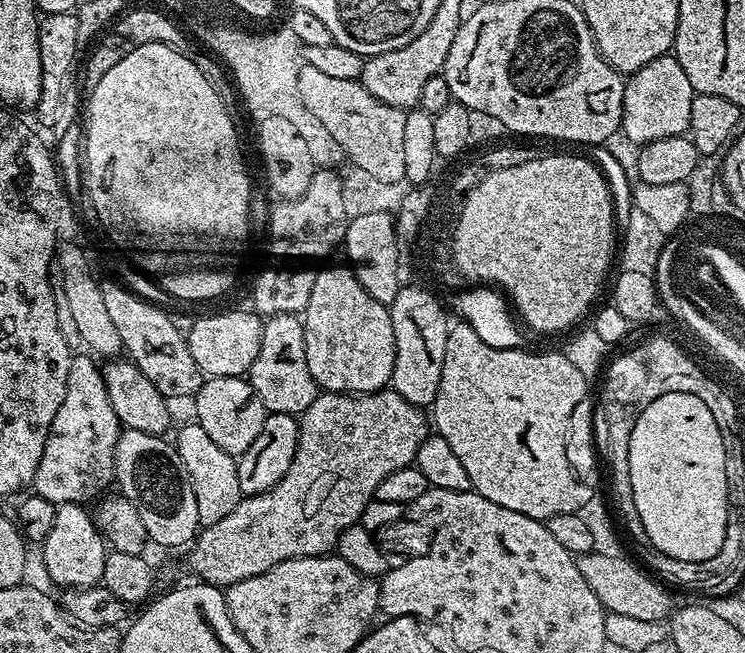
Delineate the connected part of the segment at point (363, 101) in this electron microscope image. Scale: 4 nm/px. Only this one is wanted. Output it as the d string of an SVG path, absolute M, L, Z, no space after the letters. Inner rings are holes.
M301 63L300 66L298 94L306 110L330 130L330 135L340 147L341 153L345 157L348 155L355 167L366 170L386 183L405 179L405 159L402 152L402 136L406 125L405 109L378 102L378 98L374 98L374 94L370 94L370 90L366 90L359 80L334 78L330 74L322 74L315 66L306 63Z

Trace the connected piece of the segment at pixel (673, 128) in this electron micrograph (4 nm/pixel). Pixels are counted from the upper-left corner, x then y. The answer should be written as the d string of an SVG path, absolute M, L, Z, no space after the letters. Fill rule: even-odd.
M675 55L659 56L654 62L646 62L642 70L631 73L624 86L624 109L622 110L622 136L635 146L643 146L650 142L658 142L658 138L674 138L687 133L690 126L690 102L694 93L690 86L690 78L686 78L686 70L676 61Z

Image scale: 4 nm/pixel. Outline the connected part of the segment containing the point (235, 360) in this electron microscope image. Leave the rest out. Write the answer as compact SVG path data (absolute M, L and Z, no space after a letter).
M255 311L216 312L213 316L193 319L192 328L186 332L190 354L198 362L205 377L244 376L258 358L258 346L262 346L264 325Z

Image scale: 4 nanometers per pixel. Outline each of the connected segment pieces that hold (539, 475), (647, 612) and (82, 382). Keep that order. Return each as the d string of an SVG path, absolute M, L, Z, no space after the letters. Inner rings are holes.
M463 322L453 323L449 327L446 338L446 358L442 358L442 382L438 382L438 394L430 406L430 420L434 425L435 435L446 438L450 450L454 450L454 454L462 461L462 467L466 469L466 474L470 474L472 491L506 510L514 510L518 514L526 514L526 518L545 522L552 515L577 513L579 508L584 506L594 495L593 488L584 485L575 476L575 472L571 469L571 464L566 458L567 423L570 422L570 414L573 413L574 406L586 399L587 392L584 391L587 390L589 381L564 356L563 351L527 352L527 350L528 348L524 346L516 349L494 349L492 346L486 346L486 343L478 338L472 326Z
M595 551L576 556L576 565L594 598L603 606L605 613L623 614L630 618L639 618L642 622L659 624L667 621L674 611L672 596L663 588L655 575L649 574L639 563L628 560L627 555L610 558Z
M84 354L73 355L70 362L70 374L66 374L66 398L62 398L62 406L58 406L58 414L54 414L52 432L46 438L42 462L38 462L38 470L31 483L35 495L46 498L57 506L87 505L95 501L107 489L104 487L113 483L116 474L116 447L122 425L118 414L114 412L114 406L110 406L110 394L106 394L106 382L101 365L96 365L96 360L91 355L80 355Z

